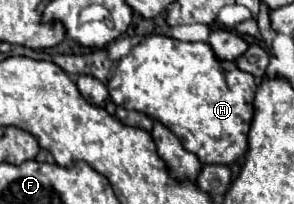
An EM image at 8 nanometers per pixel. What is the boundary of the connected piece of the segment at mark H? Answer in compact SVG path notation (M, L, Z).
M151 35L143 43L131 49L131 53L119 59L113 77L107 83L109 97L115 105L137 109L155 121L167 125L183 143L183 147L199 157L201 163L231 165L247 153L247 133L255 115L255 79L241 71L233 61L221 61L211 51L209 43L183 43L163 35Z

